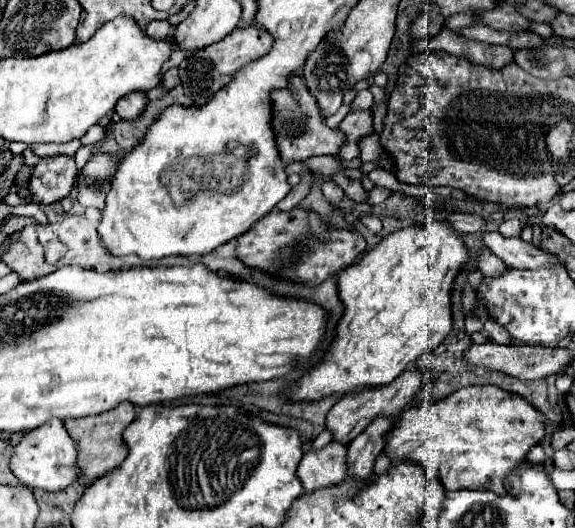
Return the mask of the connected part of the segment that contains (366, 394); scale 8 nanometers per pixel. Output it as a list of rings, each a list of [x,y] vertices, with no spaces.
[[[414,366],[414,368],[406,370],[404,374],[400,374],[396,380],[392,380],[388,386],[376,386],[376,388],[364,388],[358,392],[350,392],[332,406],[332,410],[328,412],[328,418],[326,418],[326,426],[332,430],[334,440],[338,440],[342,444],[350,444],[372,422],[372,418],[382,416],[382,414],[396,418],[400,414],[400,410],[422,390],[424,382],[426,382],[424,374],[420,372],[420,368]]]

